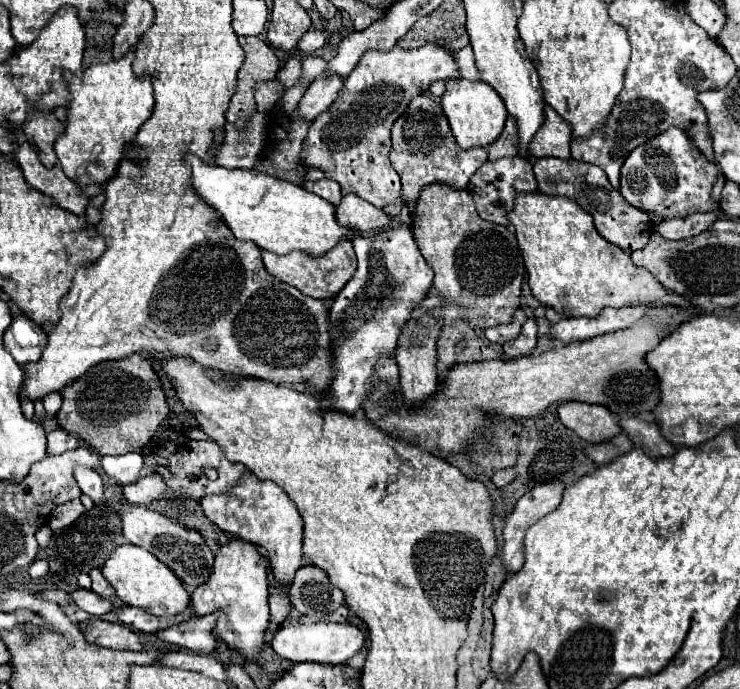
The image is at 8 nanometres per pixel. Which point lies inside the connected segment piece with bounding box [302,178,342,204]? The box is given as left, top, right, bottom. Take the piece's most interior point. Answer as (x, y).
(328, 189)

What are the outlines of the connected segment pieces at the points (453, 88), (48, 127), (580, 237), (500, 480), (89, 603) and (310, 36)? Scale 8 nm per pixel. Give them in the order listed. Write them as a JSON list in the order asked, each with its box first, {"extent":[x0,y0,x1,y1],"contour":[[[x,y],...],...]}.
[{"extent":[442,80,508,150],"contour":[[[450,80],[446,82],[446,92],[442,96],[442,110],[450,122],[452,134],[458,142],[460,148],[470,150],[470,148],[486,148],[490,146],[500,132],[504,130],[508,112],[504,108],[504,102],[500,100],[500,96],[496,94],[496,90],[492,90],[488,84],[484,82],[470,82],[470,80]]]},{"extent":[24,114,64,168],"contour":[[[34,114],[26,124],[24,124],[24,134],[28,136],[26,140],[36,148],[40,162],[46,168],[56,166],[56,152],[54,152],[54,142],[64,136],[64,124],[56,120],[54,114]]]},{"extent":[506,192,692,318],"contour":[[[542,192],[518,194],[514,210],[506,218],[516,228],[532,294],[556,312],[572,312],[572,316],[594,318],[606,306],[624,308],[636,304],[638,300],[648,304],[646,310],[660,306],[692,308],[682,296],[664,292],[652,274],[636,268],[626,252],[604,240],[598,234],[592,216],[576,200],[548,196]]]},{"extent":[492,468,516,488],"contour":[[[504,468],[504,470],[500,470],[500,472],[494,474],[492,482],[494,482],[498,488],[502,488],[502,486],[510,484],[514,478],[516,478],[516,468]]]},{"extent":[70,588,114,616],"contour":[[[76,588],[76,590],[70,594],[70,598],[74,600],[74,604],[76,604],[78,608],[82,608],[84,612],[88,612],[88,614],[92,614],[92,616],[104,616],[104,614],[108,614],[108,612],[114,610],[114,606],[112,606],[108,600],[104,600],[102,596],[98,596],[98,594],[92,592],[92,590]]]},{"extent":[298,26,326,54],"contour":[[[310,26],[308,32],[300,38],[300,42],[298,42],[298,50],[304,52],[304,54],[312,54],[312,52],[320,50],[320,48],[324,46],[324,42],[326,42],[324,32],[318,30],[318,28],[314,28],[314,26]]]}]

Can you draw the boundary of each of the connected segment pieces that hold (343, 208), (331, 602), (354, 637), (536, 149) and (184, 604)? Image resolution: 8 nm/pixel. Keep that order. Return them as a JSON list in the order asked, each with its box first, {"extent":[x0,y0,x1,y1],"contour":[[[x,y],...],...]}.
[{"extent":[336,194,392,232],"contour":[[[354,194],[344,196],[336,210],[338,210],[338,222],[358,232],[384,230],[392,222],[392,216],[388,216],[382,208],[376,208]]]},{"extent":[292,566,344,620],"contour":[[[302,566],[292,582],[292,606],[302,616],[324,620],[344,604],[344,596],[334,588],[326,572],[318,566]]]},{"extent":[272,622,364,664],"contour":[[[312,622],[312,624],[284,624],[274,640],[272,648],[278,656],[290,662],[320,662],[320,664],[344,664],[364,646],[364,638],[358,626],[342,622]]]},{"extent":[528,106,570,158],"contour":[[[544,106],[544,124],[534,134],[534,138],[528,144],[528,152],[534,158],[570,158],[570,126],[562,120],[562,116],[550,108]]]},{"extent":[102,544,192,616],"contour":[[[126,544],[116,548],[116,552],[106,560],[102,568],[106,580],[116,588],[116,596],[128,604],[146,610],[152,616],[176,616],[192,608],[192,598],[174,572],[162,564],[156,556],[148,554],[144,548]]]}]

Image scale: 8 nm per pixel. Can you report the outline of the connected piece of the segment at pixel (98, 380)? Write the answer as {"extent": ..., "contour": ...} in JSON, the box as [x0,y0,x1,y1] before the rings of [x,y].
{"extent":[56,354,170,456],"contour":[[[130,354],[120,360],[106,360],[92,366],[84,376],[80,376],[80,380],[74,380],[62,390],[62,400],[64,400],[62,408],[56,414],[60,428],[82,438],[100,456],[106,454],[118,456],[118,454],[128,454],[144,448],[170,412],[158,374],[154,372],[152,364],[144,360],[140,354]]]}

